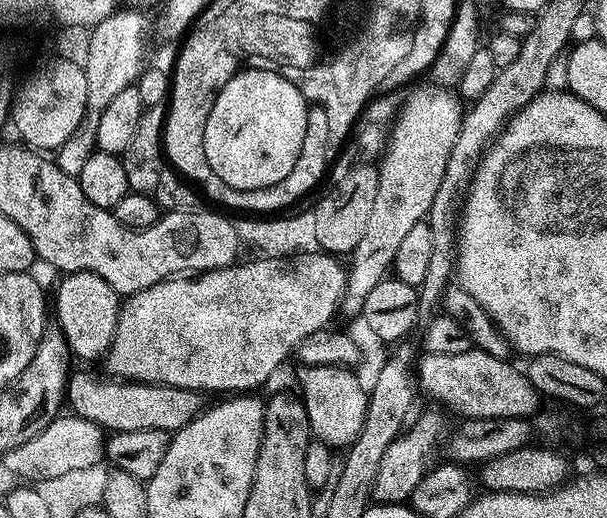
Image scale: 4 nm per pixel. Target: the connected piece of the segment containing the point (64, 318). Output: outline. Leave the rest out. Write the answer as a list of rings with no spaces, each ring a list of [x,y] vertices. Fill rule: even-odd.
[[[74,271],[63,276],[64,279],[60,283],[60,288],[56,291],[56,315],[60,321],[58,329],[63,332],[64,339],[68,342],[73,356],[77,360],[80,359],[96,359],[105,354],[108,346],[112,343],[112,338],[116,332],[118,325],[118,317],[122,306],[121,296],[117,295],[113,287],[106,281],[102,281],[102,277],[98,277],[89,271]]]

